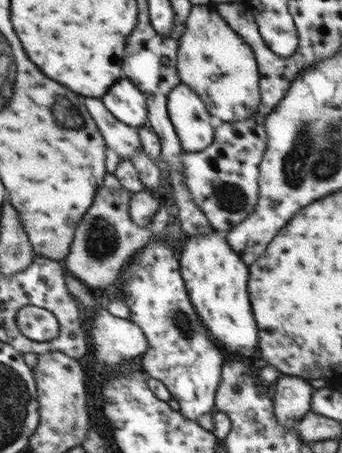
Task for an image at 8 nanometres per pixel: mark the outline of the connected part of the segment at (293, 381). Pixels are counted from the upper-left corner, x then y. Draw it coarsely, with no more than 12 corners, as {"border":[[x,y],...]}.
{"border":[[280,375],[272,387],[276,418],[287,429],[311,411],[309,381]]}

